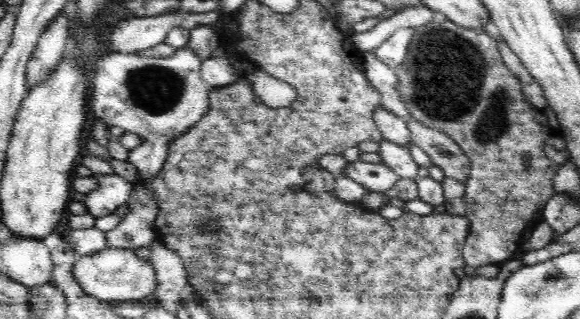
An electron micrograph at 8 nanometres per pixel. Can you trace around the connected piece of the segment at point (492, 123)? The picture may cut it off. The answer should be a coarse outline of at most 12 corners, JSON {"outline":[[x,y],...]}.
{"outline":[[416,27],[397,90],[469,156],[467,266],[554,196],[555,133],[499,40]]}

